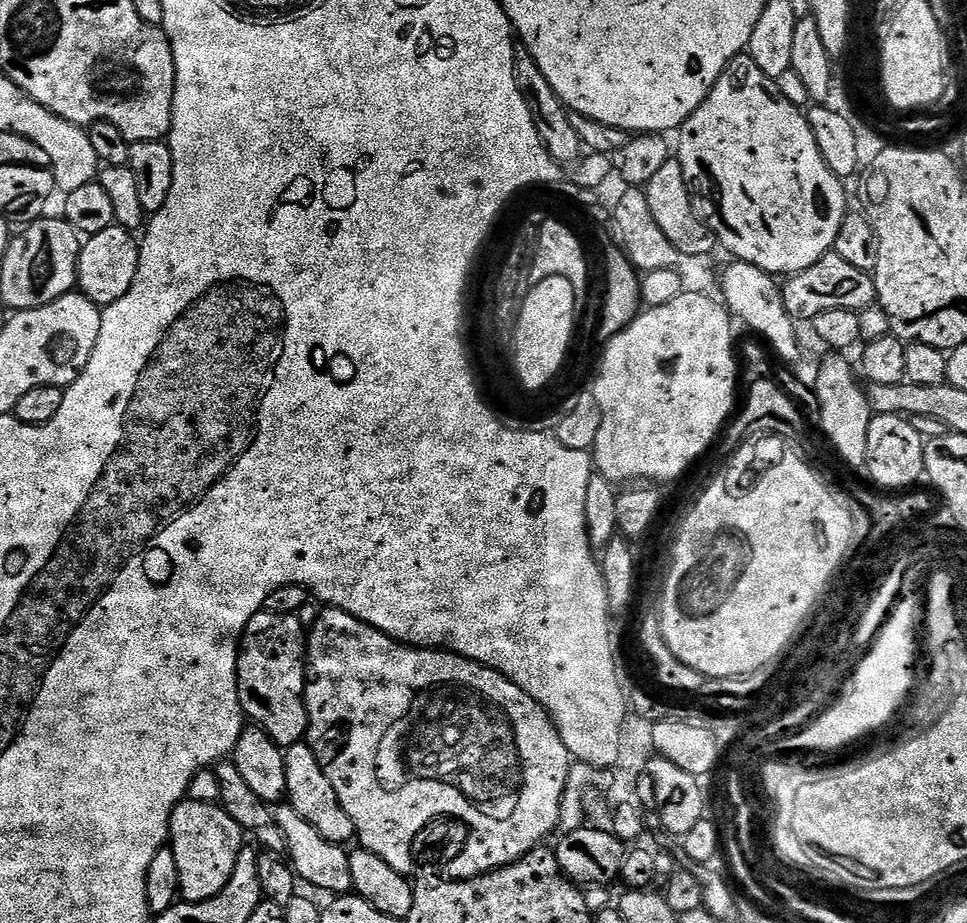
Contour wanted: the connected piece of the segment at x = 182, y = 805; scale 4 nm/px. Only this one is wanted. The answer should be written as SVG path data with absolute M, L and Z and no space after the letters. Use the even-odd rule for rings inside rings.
M185 798L172 811L168 834L174 862L178 862L180 896L190 904L206 902L214 898L214 894L218 894L226 886L226 882L230 882L230 874L234 874L238 854L246 844L246 833L238 826L238 822L234 822L234 818L230 818L230 814L219 803L207 804Z

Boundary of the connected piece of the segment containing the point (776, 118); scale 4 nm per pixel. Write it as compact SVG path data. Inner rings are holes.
M741 54L735 56L730 63L726 66L726 70L718 78L718 82L710 90L710 94L705 98L698 106L698 110L694 110L694 114L690 114L690 118L684 121L678 129L678 135L680 135L680 153L678 153L678 159L682 166L682 174L686 174L686 186L690 190L690 198L692 199L692 205L694 210L701 216L701 218L708 223L710 230L716 235L719 247L725 248L729 252L729 257L741 260L747 264L753 264L758 266L762 270L766 270L770 275L777 278L787 278L789 276L797 276L802 270L810 270L810 266L814 266L814 262L818 262L826 253L833 251L836 246L836 239L838 238L838 230L842 230L842 222L850 211L850 205L848 205L848 196L844 193L845 181L834 174L834 170L830 170L830 166L826 166L826 158L822 158L822 154L818 150L818 142L814 142L814 130L810 130L810 122L807 115L801 109L794 106L794 102L790 102L790 98L786 98L786 94L782 94L782 90L776 84L773 77L762 74L762 70L758 70L758 66L752 60L751 56L747 54Z

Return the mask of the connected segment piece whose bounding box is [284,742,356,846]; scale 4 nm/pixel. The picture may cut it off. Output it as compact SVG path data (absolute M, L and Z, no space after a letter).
M307 742L290 746L285 751L287 803L292 804L294 810L298 810L298 814L302 814L302 818L306 818L306 822L310 822L310 826L314 826L314 830L326 838L326 842L351 845L356 840L356 827L354 822L350 822L350 814L342 810L342 802L338 802L338 794L334 794L334 786L330 786L330 778L320 759Z

